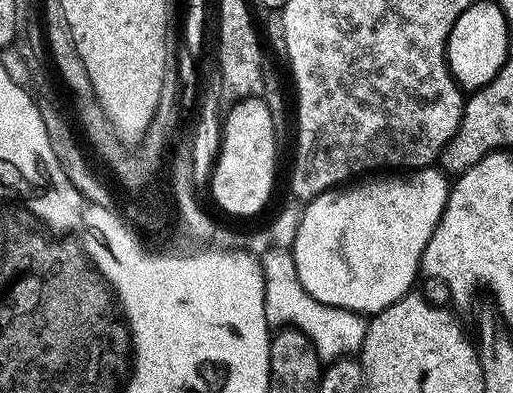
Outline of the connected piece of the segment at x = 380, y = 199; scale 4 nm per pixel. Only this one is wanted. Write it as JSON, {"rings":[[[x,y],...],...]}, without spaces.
{"rings":[[[435,166],[420,167],[410,171],[409,173],[399,174],[396,176],[399,177],[389,178],[387,180],[377,180],[353,188],[346,187],[340,190],[323,192],[304,205],[299,219],[298,230],[296,231],[296,236],[291,247],[291,253],[294,258],[294,266],[296,266],[296,274],[301,284],[310,296],[315,298],[317,301],[321,301],[327,305],[343,307],[365,316],[372,316],[383,311],[389,307],[389,305],[397,302],[403,296],[406,296],[414,287],[412,284],[415,278],[418,278],[419,276],[422,254],[426,248],[428,240],[434,232],[435,226],[438,225],[443,210],[445,209],[451,184],[446,173]]]}

